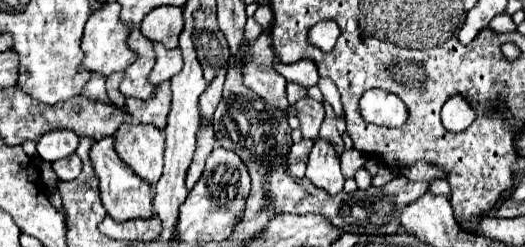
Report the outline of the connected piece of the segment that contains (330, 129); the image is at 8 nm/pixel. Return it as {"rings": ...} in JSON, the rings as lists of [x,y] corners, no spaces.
{"rings":[[[324,105],[324,107],[326,107],[326,119],[324,119],[322,127],[320,127],[320,137],[332,141],[334,149],[336,149],[336,153],[340,157],[344,153],[344,141],[342,141],[340,133],[336,131],[336,115],[334,115],[334,111],[332,111],[330,105]]]}

